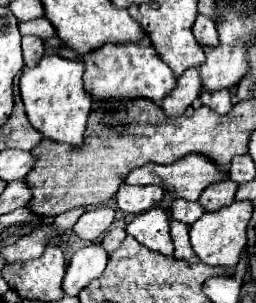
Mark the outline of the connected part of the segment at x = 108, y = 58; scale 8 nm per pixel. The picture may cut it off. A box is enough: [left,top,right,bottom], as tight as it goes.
[58,36,176,104]

